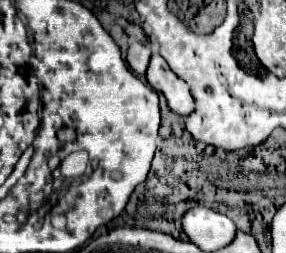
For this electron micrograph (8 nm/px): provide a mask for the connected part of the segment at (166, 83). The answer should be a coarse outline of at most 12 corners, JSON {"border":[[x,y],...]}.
{"border":[[152,54],[146,78],[166,96],[172,112],[194,110],[188,86],[160,54]]}

